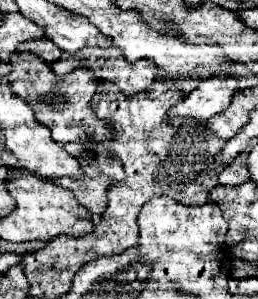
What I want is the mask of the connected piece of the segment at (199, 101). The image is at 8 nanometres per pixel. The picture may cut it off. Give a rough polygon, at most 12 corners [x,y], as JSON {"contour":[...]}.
{"contour":[[230,74],[202,80],[168,118],[206,122],[224,112],[238,84]]}

